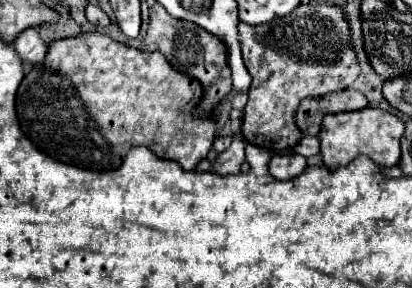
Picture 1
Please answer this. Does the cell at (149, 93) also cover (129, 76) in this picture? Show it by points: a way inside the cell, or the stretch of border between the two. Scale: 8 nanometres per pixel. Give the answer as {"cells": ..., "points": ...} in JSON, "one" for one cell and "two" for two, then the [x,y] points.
{"cells":"one","points":[[145,87]]}

